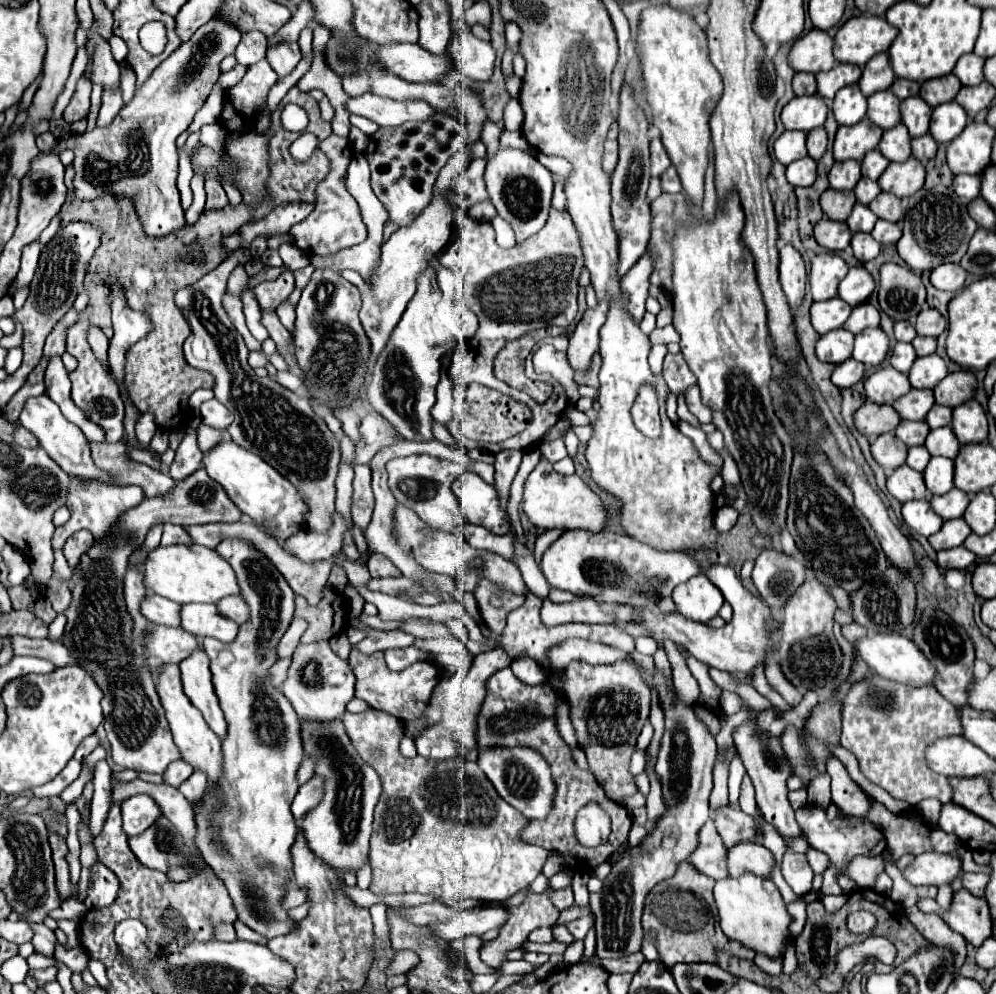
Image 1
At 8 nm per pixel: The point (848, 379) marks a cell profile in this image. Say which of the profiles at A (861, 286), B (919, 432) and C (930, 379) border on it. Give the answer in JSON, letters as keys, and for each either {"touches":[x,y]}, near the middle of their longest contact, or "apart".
{"A":"apart","B":"apart","C":"apart"}

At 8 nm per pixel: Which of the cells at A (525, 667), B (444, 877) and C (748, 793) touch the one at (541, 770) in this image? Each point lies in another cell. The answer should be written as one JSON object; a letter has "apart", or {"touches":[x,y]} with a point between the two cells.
{"A":"apart","B":{"touches":[498,792]},"C":"apart"}

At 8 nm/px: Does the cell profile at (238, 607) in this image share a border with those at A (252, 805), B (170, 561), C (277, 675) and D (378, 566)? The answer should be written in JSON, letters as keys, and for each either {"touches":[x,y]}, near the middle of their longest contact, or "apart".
{"A":{"touches":[248,607]},"B":{"touches":[227,596]},"C":"apart","D":"apart"}

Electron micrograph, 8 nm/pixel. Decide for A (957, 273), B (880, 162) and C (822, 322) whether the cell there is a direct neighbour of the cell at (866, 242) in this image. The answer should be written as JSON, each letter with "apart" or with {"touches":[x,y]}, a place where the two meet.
{"A":"apart","B":"apart","C":"apart"}

